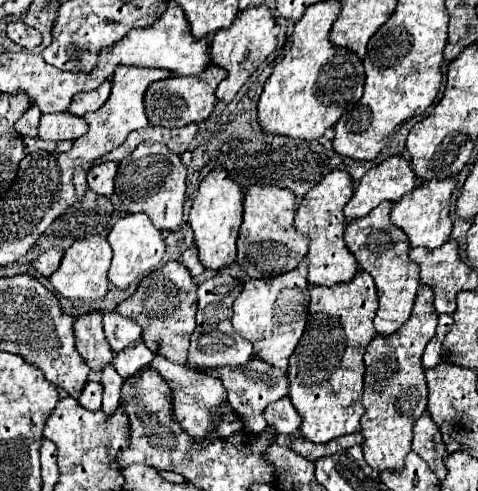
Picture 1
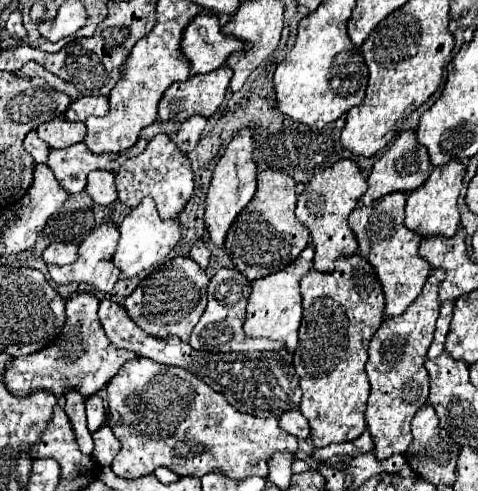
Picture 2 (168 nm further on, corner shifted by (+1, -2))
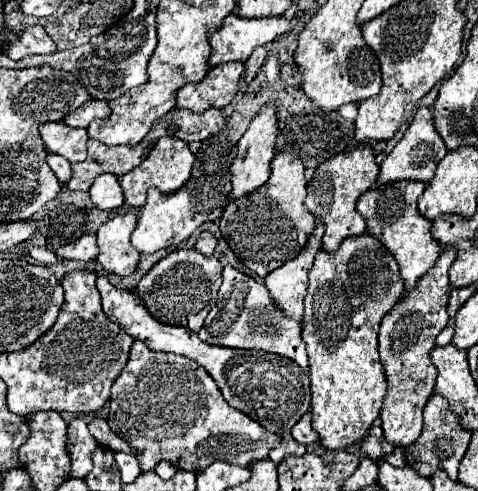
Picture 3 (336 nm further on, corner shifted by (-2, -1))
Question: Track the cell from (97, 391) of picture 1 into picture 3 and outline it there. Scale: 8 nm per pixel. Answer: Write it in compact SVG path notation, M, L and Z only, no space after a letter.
M94 417L94 419L88 423L88 427L90 427L90 433L94 435L94 439L96 439L100 445L104 445L104 447L108 447L108 449L112 449L112 451L132 453L132 447L128 447L116 433L110 431L110 427L108 427L108 423L106 423L104 417Z

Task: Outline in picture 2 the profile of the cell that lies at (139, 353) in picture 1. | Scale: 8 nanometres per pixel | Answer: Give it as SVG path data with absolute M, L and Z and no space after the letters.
M73 294L65 302L67 320L57 340L39 352L19 356L9 362L3 372L7 390L13 396L27 396L38 390L45 390L51 392L55 398L65 396L67 390L77 390L85 400L87 396L97 394L119 372L123 362L137 356L129 350L121 350L111 344L99 322L97 306L99 300L95 294Z

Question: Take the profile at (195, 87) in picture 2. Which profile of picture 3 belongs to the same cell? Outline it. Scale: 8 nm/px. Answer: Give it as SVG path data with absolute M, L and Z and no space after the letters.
M224 63L212 67L200 83L188 83L176 91L176 107L192 113L204 113L210 107L224 109L238 91L242 63Z

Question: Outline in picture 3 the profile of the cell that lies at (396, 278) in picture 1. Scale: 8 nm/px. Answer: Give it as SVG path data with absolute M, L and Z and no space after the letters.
M396 181L366 191L356 203L356 211L366 219L366 233L376 237L398 261L400 277L404 281L404 295L416 289L420 277L434 267L442 251L430 235L432 221L424 219L416 209L416 201L424 189L426 185L420 181Z

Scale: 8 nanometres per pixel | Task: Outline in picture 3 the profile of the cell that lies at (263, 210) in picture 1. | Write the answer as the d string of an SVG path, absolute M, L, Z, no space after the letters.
M284 151L272 159L272 175L260 189L226 205L220 217L220 233L244 267L258 277L266 277L304 249L316 227L316 219L306 211L304 199L306 179L302 161Z

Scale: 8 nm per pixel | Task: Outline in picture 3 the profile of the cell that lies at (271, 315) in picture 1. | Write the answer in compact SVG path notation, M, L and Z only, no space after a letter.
M318 223L306 247L300 251L300 255L288 261L286 265L282 265L280 269L272 271L264 279L264 285L268 287L274 305L286 317L292 317L294 321L302 321L304 295L306 295L306 285L308 285L308 269L312 267L314 255L320 251L322 237L324 237L324 225Z

